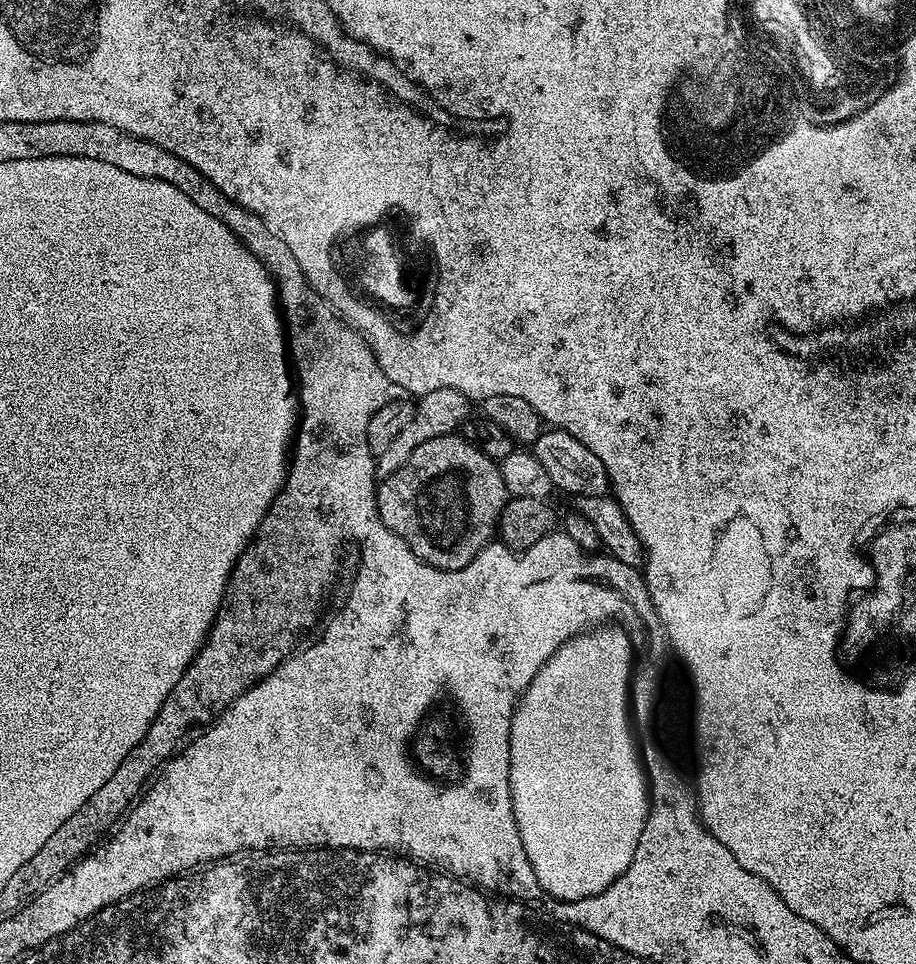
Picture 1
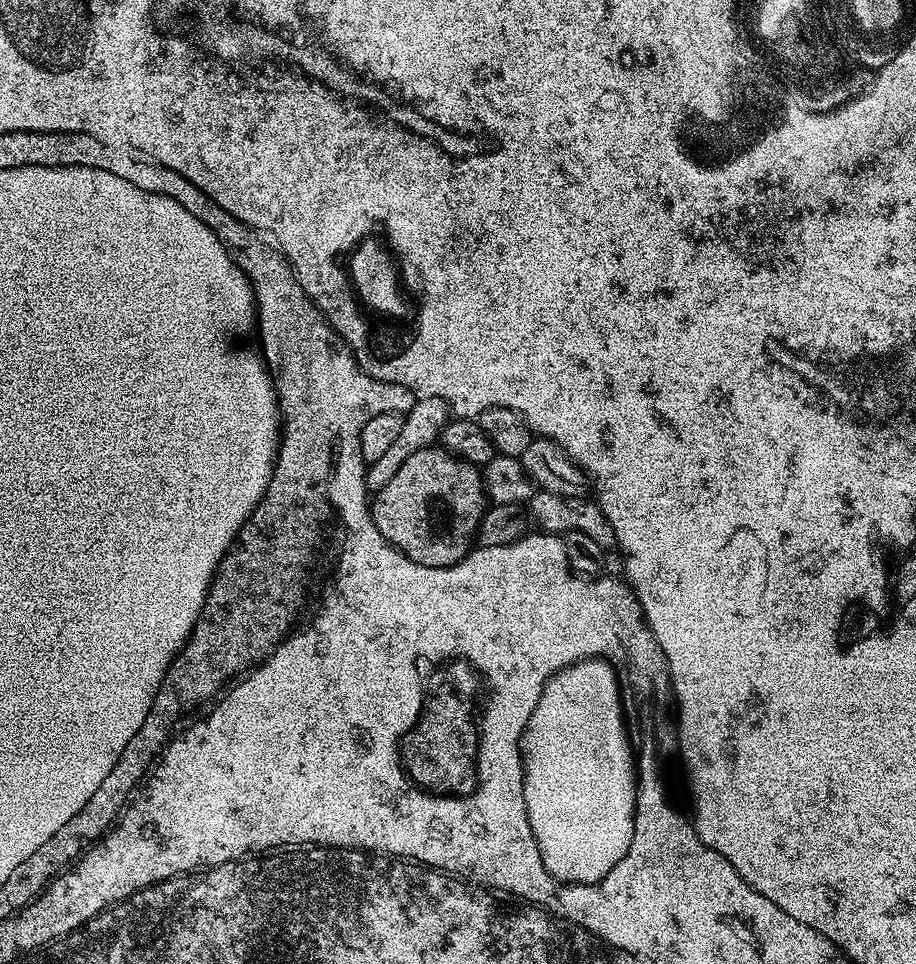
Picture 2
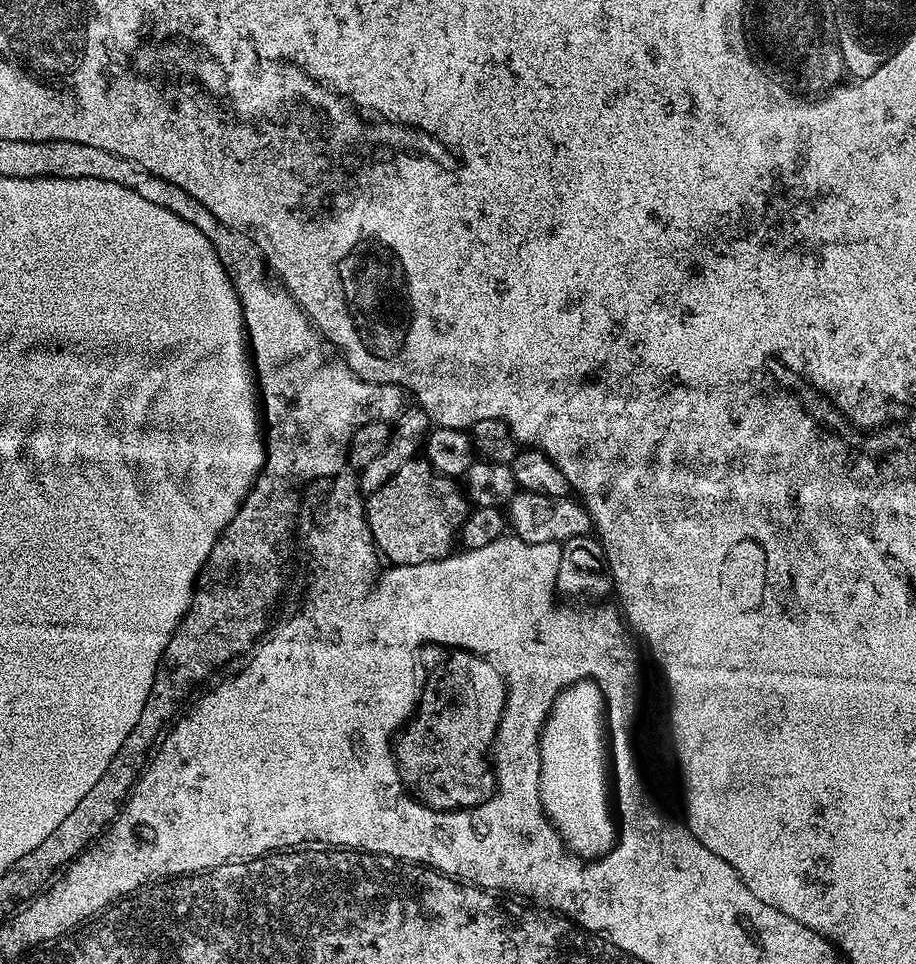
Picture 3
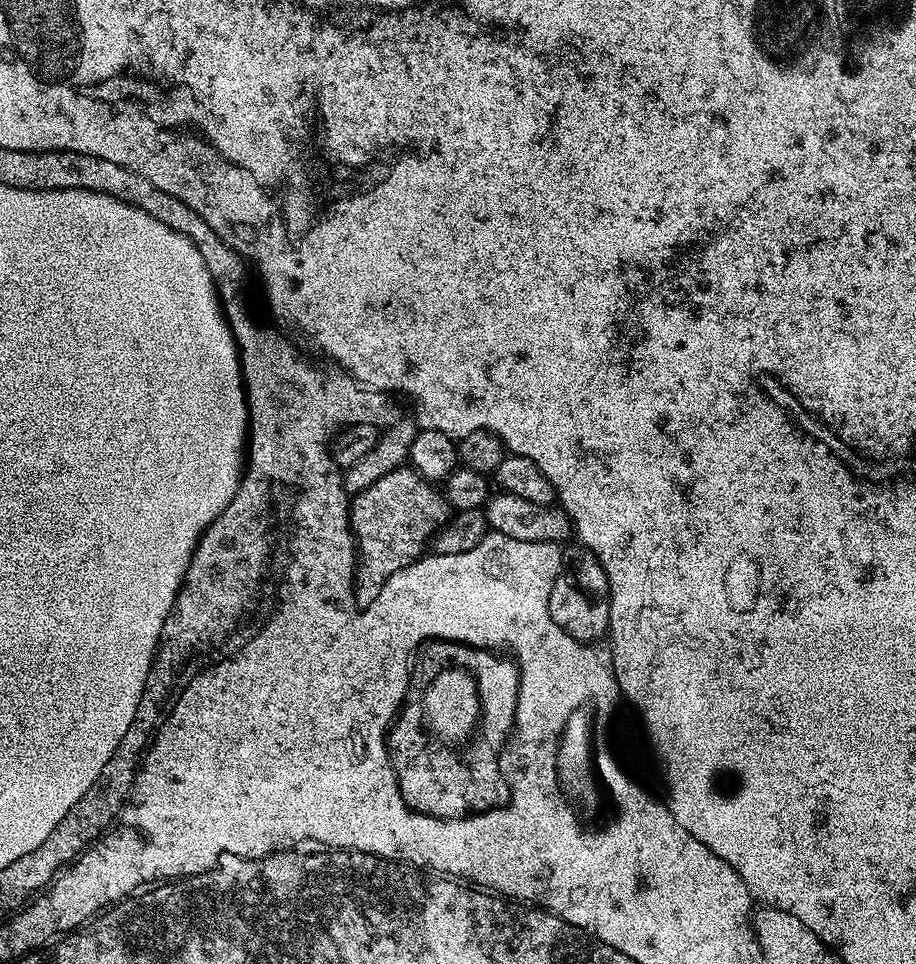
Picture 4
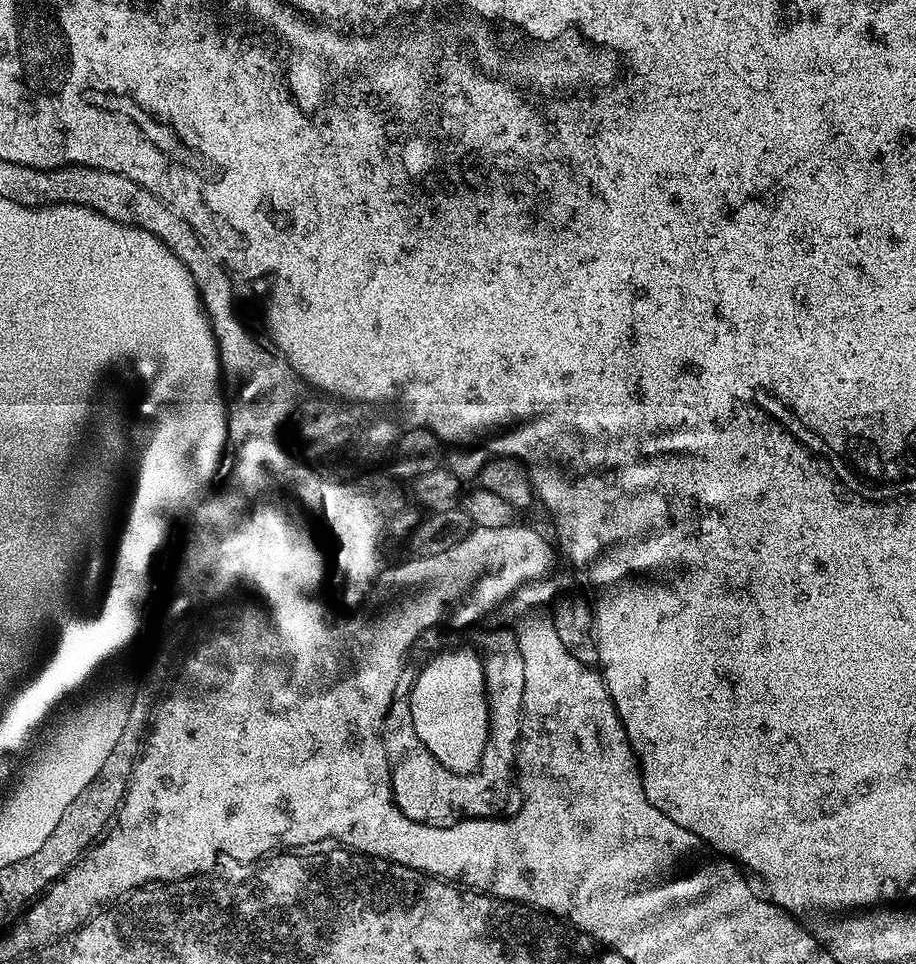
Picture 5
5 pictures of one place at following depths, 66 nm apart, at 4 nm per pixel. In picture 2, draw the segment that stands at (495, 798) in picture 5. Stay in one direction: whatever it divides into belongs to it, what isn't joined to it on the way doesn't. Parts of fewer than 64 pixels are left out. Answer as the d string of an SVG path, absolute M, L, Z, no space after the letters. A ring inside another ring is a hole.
M456 660L454 667L456 672L436 672L432 677L427 677L420 717L400 737L400 763L404 765L409 780L415 787L431 792L433 796L468 796L476 788L476 756L480 753L476 691L479 688L481 691L482 681L465 660Z

